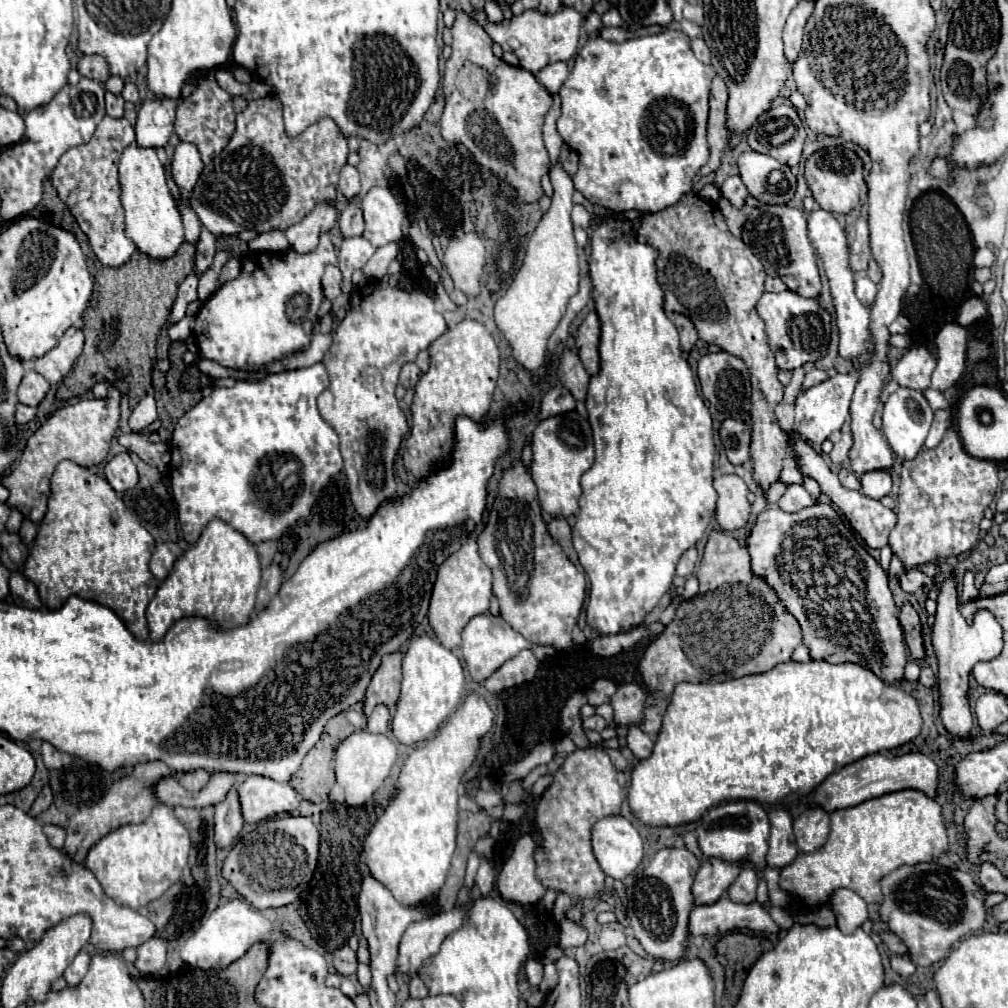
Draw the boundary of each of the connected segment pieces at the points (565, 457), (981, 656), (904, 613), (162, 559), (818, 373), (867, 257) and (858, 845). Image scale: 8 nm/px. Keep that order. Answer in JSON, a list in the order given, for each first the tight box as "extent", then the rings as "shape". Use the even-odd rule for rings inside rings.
[{"extent":[532,412,594,518],"shape":[[[576,412],[542,420],[532,434],[532,454],[532,480],[538,488],[538,500],[542,510],[562,518],[576,514],[580,498],[580,476],[594,462],[590,424]]]},{"extent":[932,578,1004,740],"shape":[[[948,578],[938,594],[938,612],[936,622],[932,628],[932,646],[938,658],[938,690],[940,690],[940,720],[948,734],[968,740],[974,724],[974,716],[970,710],[970,698],[968,698],[968,674],[972,672],[974,664],[980,660],[991,660],[1000,656],[1004,640],[1002,640],[1002,626],[994,618],[990,610],[980,610],[974,618],[974,624],[968,626],[962,614],[958,612],[958,600],[956,600],[956,584],[952,578]]]},{"extent":[900,604,924,658],"shape":[[[906,604],[900,614],[900,624],[902,624],[902,630],[904,630],[904,636],[906,636],[906,646],[910,650],[910,654],[914,658],[924,658],[924,646],[922,646],[922,626],[920,626],[920,618],[918,618],[918,612]]]},{"extent":[150,542,182,580],"shape":[[[162,542],[154,548],[154,554],[150,558],[150,572],[156,580],[164,580],[174,564],[174,560],[182,554],[180,546],[174,542]]]},{"extent":[802,368,828,390],"shape":[[[814,368],[814,370],[810,370],[810,372],[806,374],[806,378],[804,378],[804,384],[802,384],[802,390],[808,390],[808,388],[812,388],[812,386],[820,384],[820,382],[824,382],[826,378],[828,378],[828,376],[826,376],[826,372],[822,372],[822,370]]]},{"extent":[850,220,872,272],"shape":[[[858,220],[856,238],[854,238],[854,244],[850,244],[850,270],[866,272],[870,262],[872,262],[872,248],[870,248],[870,236],[868,236],[868,222]]]},{"extent":[780,790,948,910],"shape":[[[900,790],[892,792],[880,798],[866,800],[854,808],[838,810],[830,814],[830,834],[826,844],[816,850],[814,854],[800,852],[796,860],[780,870],[780,888],[788,894],[794,894],[796,898],[804,900],[806,904],[800,904],[804,910],[814,910],[820,904],[824,904],[830,894],[838,888],[850,888],[860,898],[864,898],[868,904],[882,902],[880,892],[880,878],[890,874],[892,870],[900,868],[902,864],[918,864],[918,862],[932,862],[948,848],[948,836],[944,830],[944,820],[940,806],[930,800],[924,792],[918,790]]]}]

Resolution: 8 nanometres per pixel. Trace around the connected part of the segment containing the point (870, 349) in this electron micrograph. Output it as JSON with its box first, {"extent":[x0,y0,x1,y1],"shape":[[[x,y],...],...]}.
{"extent":[808,208,876,366],"shape":[[[818,208],[808,218],[808,236],[820,254],[828,280],[830,290],[836,306],[836,324],[840,330],[840,356],[850,360],[856,366],[868,366],[872,358],[876,356],[876,344],[874,344],[874,332],[872,332],[872,320],[868,308],[860,304],[860,300],[854,296],[854,274],[848,270],[848,242],[844,228],[834,218],[834,214]]]}

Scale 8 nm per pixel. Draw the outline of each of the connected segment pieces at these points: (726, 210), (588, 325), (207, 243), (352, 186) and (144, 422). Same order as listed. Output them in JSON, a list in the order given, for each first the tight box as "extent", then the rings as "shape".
[{"extent":[718,198,748,236],"shape":[[[722,198],[718,202],[718,206],[722,208],[722,214],[726,216],[726,224],[730,228],[730,232],[734,232],[734,236],[740,236],[740,228],[742,224],[746,222],[746,216],[748,216],[748,206],[742,206],[742,208],[734,208],[726,198]]]},{"extent":[576,310,600,376],"shape":[[[592,310],[580,324],[578,334],[576,334],[576,348],[580,354],[580,360],[590,376],[596,376],[600,372],[600,354],[598,354],[598,344],[600,344],[600,320],[598,314]]]},{"extent":[196,228,216,278],"shape":[[[202,228],[202,234],[196,244],[196,276],[198,278],[206,274],[206,270],[212,266],[214,254],[216,254],[216,236],[210,230]]]},{"extent":[338,164,360,200],"shape":[[[346,164],[346,166],[340,170],[338,188],[342,190],[342,194],[344,194],[348,200],[360,194],[360,174],[358,174],[358,170],[356,170],[354,166]]]},{"extent":[128,394,158,432],"shape":[[[146,394],[138,402],[138,406],[132,410],[132,414],[128,418],[128,426],[132,428],[132,432],[140,432],[140,430],[148,428],[156,418],[158,418],[158,412],[156,412],[154,396],[152,394]]]}]

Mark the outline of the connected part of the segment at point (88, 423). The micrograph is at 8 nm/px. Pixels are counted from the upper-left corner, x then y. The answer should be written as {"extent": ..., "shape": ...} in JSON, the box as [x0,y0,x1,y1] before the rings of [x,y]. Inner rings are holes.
{"extent":[2,384,122,522],"shape":[[[116,384],[108,386],[108,398],[80,398],[72,404],[56,408],[42,426],[30,436],[28,446],[20,458],[20,464],[2,478],[2,484],[10,490],[8,506],[16,506],[24,518],[32,522],[40,522],[50,498],[50,478],[62,460],[74,460],[76,464],[82,464],[86,468],[100,464],[108,452],[110,444],[118,430],[120,420],[120,400],[122,394]],[[16,488],[22,488],[26,492],[26,498],[30,500],[16,500]]]}

